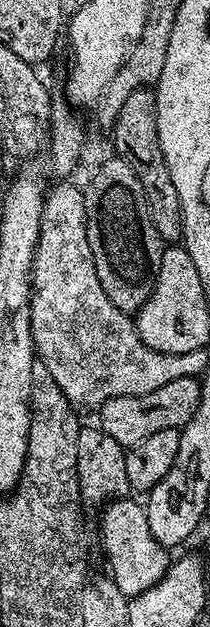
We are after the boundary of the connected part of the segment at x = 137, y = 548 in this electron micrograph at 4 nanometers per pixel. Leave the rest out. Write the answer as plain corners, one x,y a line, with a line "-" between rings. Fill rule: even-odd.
134,498
109,501
101,509
101,512
102,552
106,555
107,566
110,567
110,572
108,572
109,579
116,582
116,586
127,598
144,594
144,590
156,586
160,582
160,578
164,578
164,574
168,571
172,563
171,553
160,542
156,542
156,537
152,534
152,529
148,527
148,514
145,507
139,501
137,504

